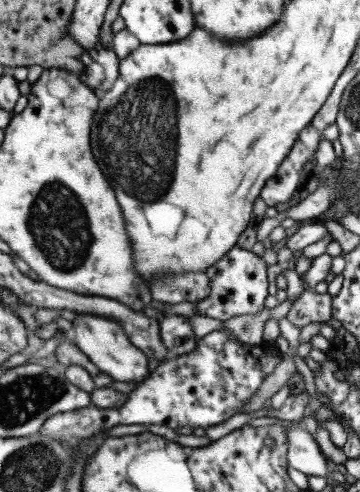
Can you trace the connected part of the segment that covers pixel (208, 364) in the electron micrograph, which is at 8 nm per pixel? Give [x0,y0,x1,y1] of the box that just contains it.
[38,331,281,441]

